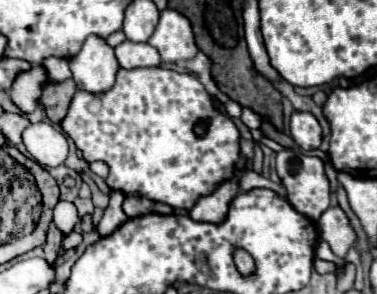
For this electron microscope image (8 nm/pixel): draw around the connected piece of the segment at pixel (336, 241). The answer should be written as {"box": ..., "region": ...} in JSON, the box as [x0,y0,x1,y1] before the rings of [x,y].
{"box":[318,208,358,250],"region":[[[328,208],[318,220],[318,230],[322,240],[328,242],[332,250],[350,250],[358,240],[342,208]]]}

